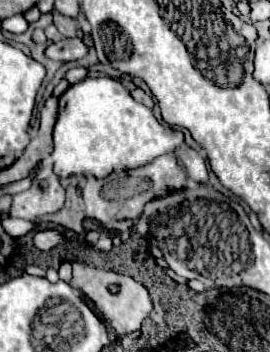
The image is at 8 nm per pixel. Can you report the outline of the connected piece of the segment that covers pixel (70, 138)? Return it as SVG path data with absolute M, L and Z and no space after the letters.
M87 77L71 85L59 97L59 119L53 141L55 149L51 159L59 177L83 173L103 179L111 171L135 169L159 155L173 153L175 147L185 143L185 137L179 129L159 123L153 111L143 103L137 103L121 81L111 77Z

